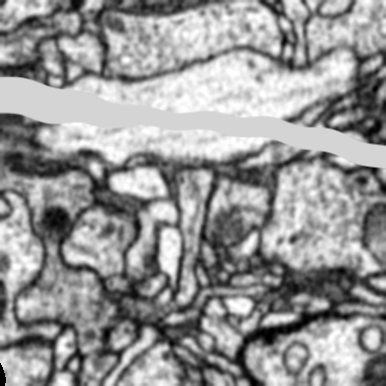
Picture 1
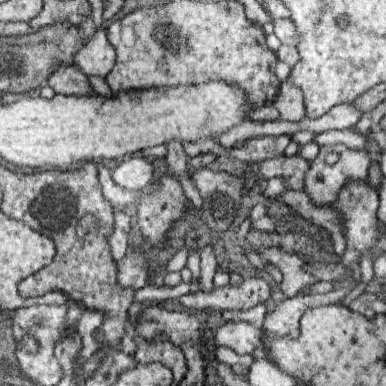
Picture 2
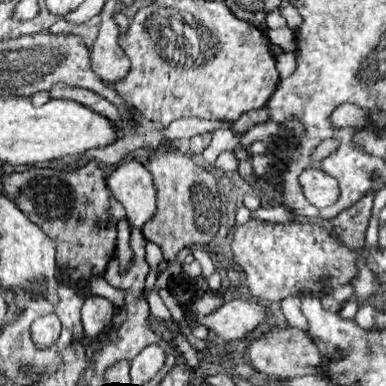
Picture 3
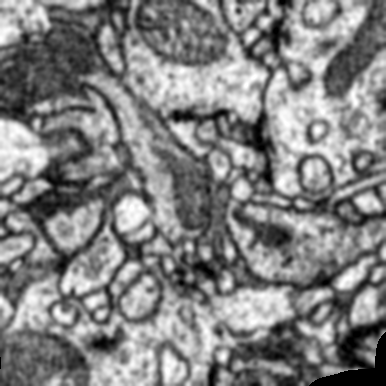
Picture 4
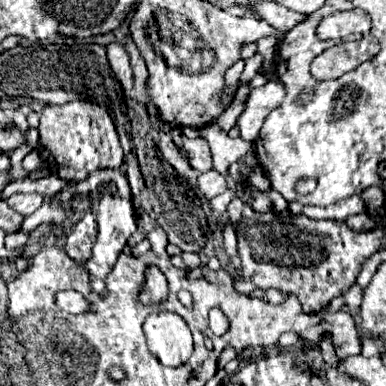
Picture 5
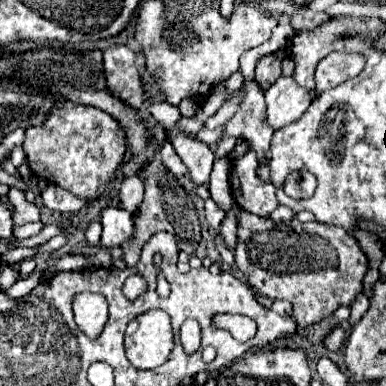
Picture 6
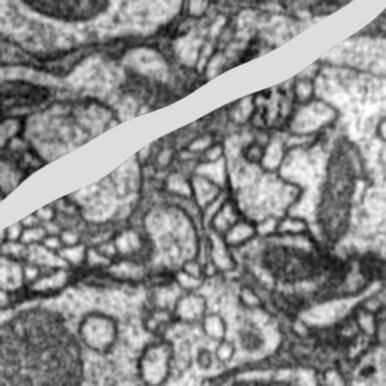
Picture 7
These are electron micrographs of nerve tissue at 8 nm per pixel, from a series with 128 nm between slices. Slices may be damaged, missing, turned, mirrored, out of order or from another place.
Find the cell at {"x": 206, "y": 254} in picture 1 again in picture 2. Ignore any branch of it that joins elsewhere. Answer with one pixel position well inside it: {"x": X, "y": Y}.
{"x": 209, "y": 262}

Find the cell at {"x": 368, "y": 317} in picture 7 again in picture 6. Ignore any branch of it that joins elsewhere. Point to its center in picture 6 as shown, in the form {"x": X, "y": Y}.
{"x": 316, "y": 267}

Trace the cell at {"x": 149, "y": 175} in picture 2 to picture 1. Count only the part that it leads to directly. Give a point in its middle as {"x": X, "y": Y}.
{"x": 144, "y": 182}

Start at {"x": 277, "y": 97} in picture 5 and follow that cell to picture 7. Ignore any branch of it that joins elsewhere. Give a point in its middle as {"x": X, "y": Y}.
{"x": 310, "y": 118}

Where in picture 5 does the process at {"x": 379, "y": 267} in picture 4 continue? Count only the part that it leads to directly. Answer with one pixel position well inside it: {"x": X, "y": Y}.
{"x": 354, "y": 298}

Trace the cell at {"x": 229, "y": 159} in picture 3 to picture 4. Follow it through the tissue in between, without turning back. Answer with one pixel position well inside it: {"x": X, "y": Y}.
{"x": 219, "y": 162}

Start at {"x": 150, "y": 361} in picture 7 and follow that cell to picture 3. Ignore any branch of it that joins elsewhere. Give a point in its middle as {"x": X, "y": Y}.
{"x": 148, "y": 363}

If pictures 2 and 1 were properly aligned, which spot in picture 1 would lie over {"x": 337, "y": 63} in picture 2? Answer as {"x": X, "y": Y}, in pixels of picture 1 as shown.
{"x": 339, "y": 46}

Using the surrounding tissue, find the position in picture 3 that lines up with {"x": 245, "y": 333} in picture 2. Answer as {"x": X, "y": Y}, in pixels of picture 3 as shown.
{"x": 235, "y": 333}

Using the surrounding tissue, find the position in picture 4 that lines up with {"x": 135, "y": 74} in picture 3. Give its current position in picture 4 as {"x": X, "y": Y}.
{"x": 128, "y": 62}

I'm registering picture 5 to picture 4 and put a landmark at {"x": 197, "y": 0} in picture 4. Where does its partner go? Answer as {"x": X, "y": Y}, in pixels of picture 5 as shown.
{"x": 195, "y": 18}

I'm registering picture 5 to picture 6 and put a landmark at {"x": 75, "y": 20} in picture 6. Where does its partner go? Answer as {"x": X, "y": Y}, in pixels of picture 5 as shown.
{"x": 74, "y": 24}

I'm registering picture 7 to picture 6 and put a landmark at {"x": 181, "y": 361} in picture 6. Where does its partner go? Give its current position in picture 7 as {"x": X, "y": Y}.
{"x": 192, "y": 377}

